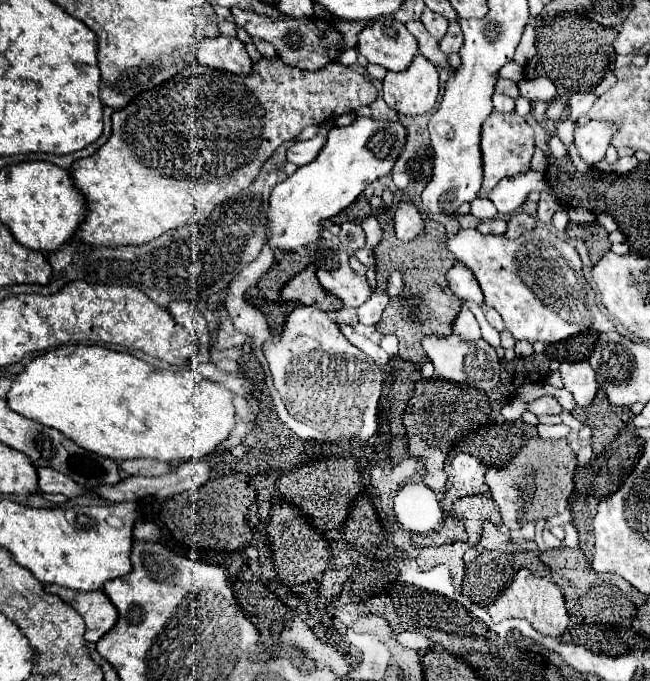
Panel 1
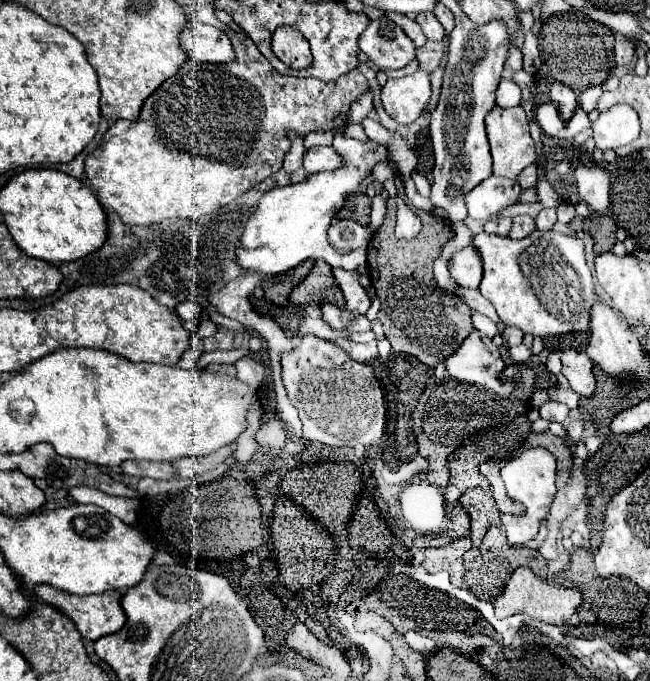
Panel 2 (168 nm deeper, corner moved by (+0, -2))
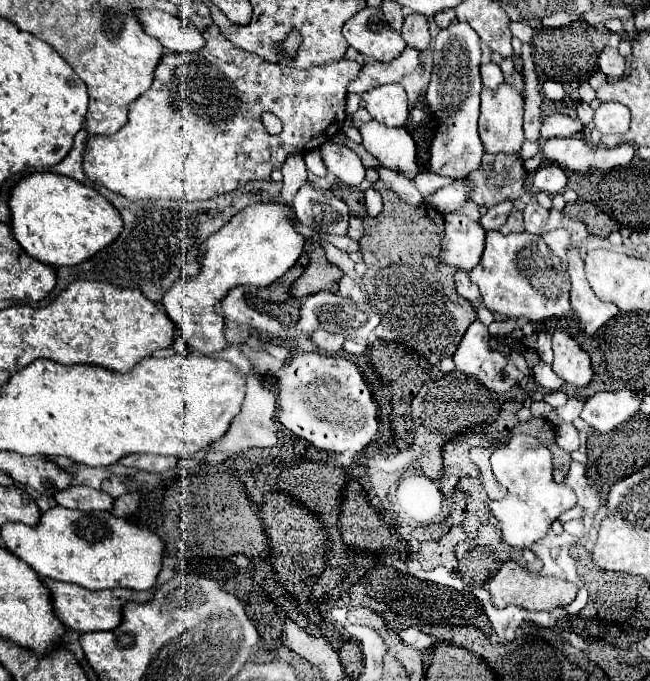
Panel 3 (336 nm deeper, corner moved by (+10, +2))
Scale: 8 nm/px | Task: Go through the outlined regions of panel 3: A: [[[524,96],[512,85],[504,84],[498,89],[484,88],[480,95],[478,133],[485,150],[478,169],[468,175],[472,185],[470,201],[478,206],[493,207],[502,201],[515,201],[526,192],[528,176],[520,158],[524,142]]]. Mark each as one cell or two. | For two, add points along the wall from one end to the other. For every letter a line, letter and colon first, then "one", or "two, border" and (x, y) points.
A: two, border (485, 152), (495, 153), (503, 151), (509, 155), (519, 154)

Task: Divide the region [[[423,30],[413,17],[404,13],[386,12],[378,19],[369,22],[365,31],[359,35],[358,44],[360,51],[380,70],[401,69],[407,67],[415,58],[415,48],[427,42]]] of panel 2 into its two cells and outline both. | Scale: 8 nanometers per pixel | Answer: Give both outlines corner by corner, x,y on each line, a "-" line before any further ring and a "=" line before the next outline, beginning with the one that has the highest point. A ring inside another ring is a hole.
386,12
386,17
391,19
396,25
399,25
416,47
423,46
427,42
427,37
425,37
423,30
421,30
420,25
413,17
396,12
=
386,14
370,20
359,35
358,44
360,51
380,70
407,67
415,58
416,45

